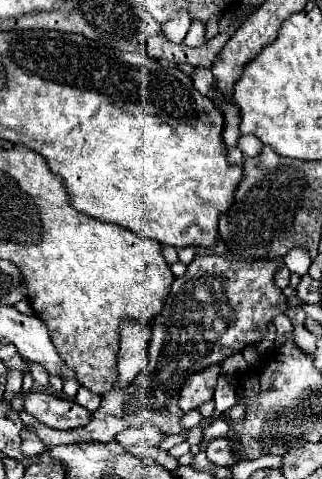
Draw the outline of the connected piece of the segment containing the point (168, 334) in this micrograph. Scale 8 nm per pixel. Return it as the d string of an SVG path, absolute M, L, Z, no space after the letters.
M197 256L187 272L179 278L173 280L171 290L165 298L163 310L153 318L153 336L149 342L149 364L137 378L125 386L125 388L113 388L109 390L99 406L99 412L95 410L91 414L91 422L81 428L73 430L49 430L41 424L29 424L29 428L39 436L39 440L49 448L49 446L59 446L59 444L79 444L79 442L109 442L115 438L125 428L131 426L141 426L143 422L151 422L159 426L165 434L179 434L183 432L179 420L183 416L183 410L177 406L179 400L179 390L181 382L197 370L203 370L211 364L223 362L227 356L233 356L235 352L241 352L247 344L259 342L267 336L267 324L277 316L283 314L289 304L285 294L275 286L275 270L283 266L283 260L255 260L255 262L245 262L245 260L227 260L221 256Z

